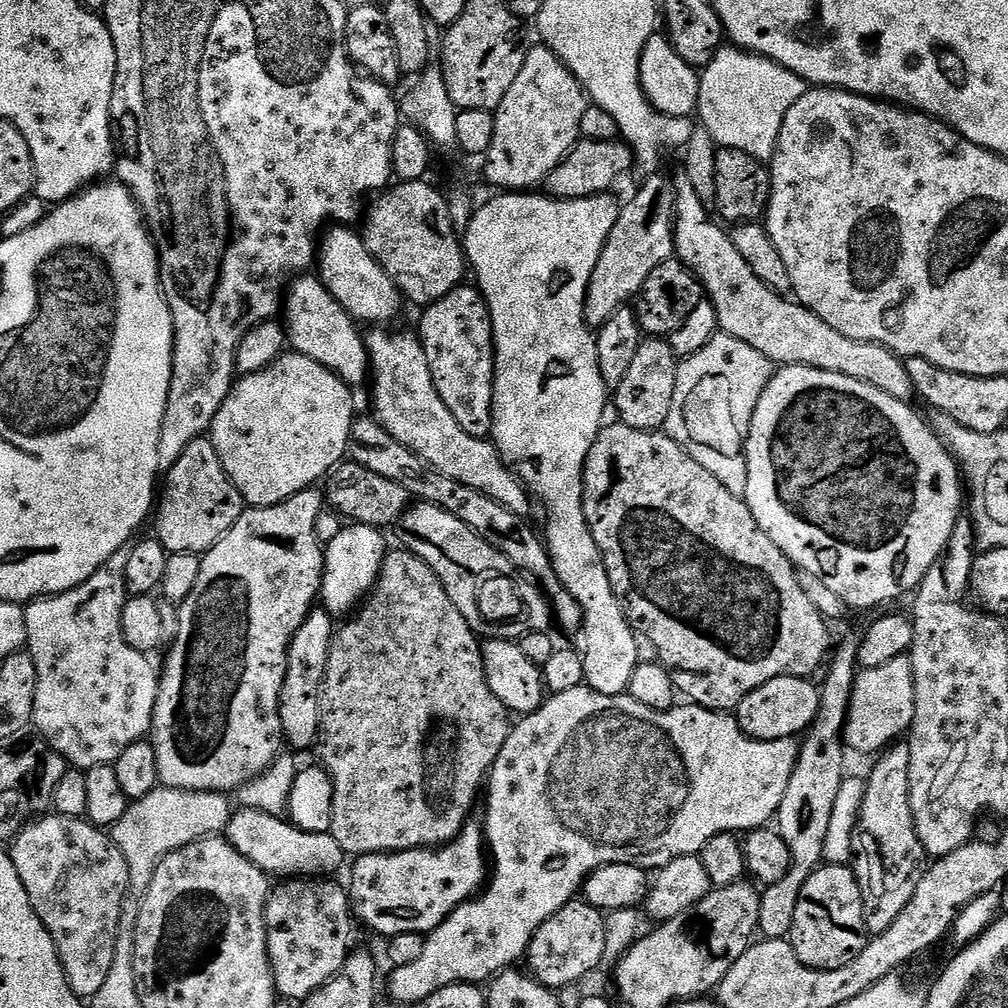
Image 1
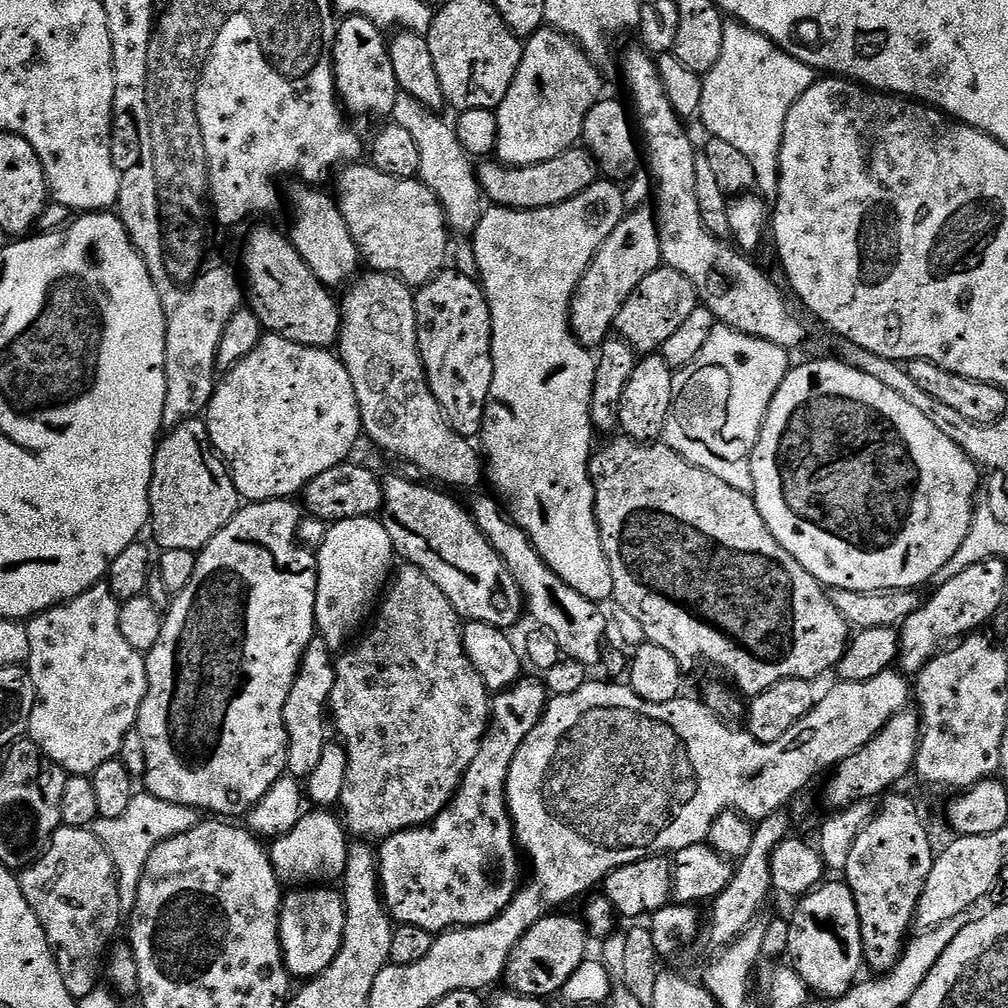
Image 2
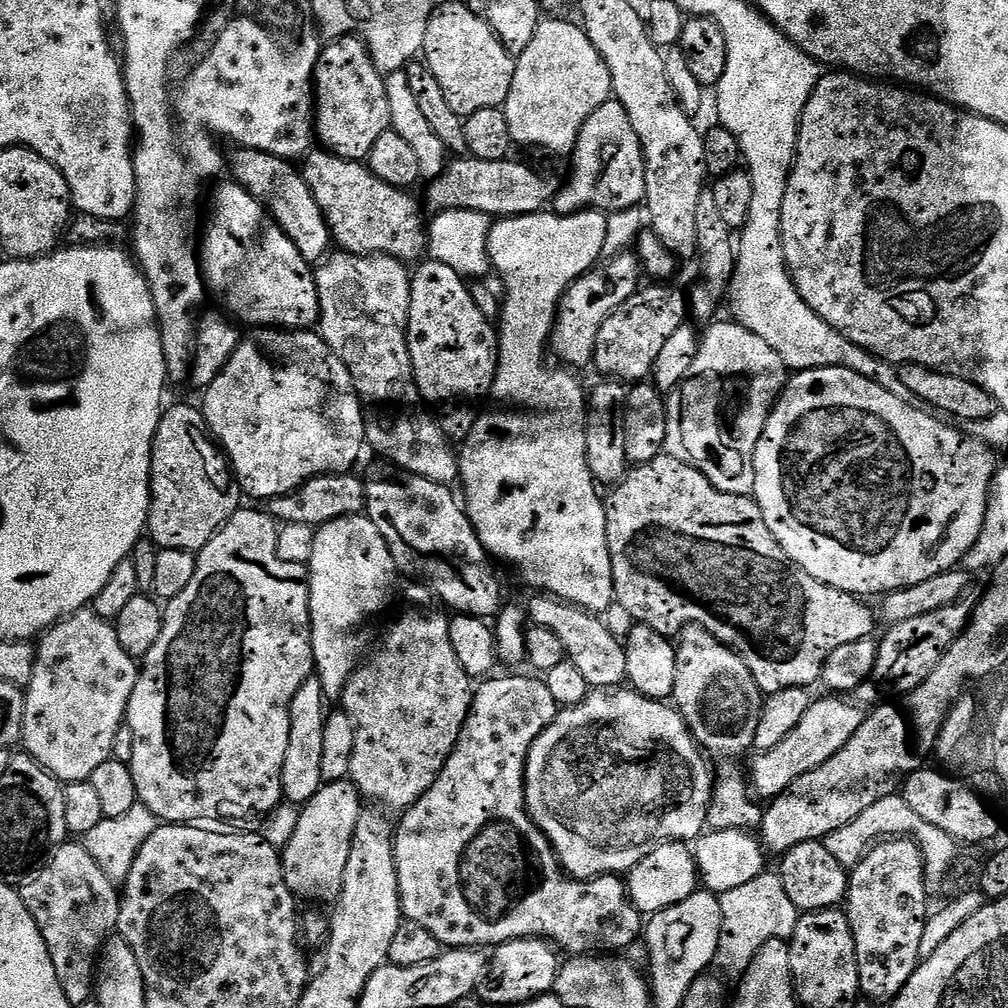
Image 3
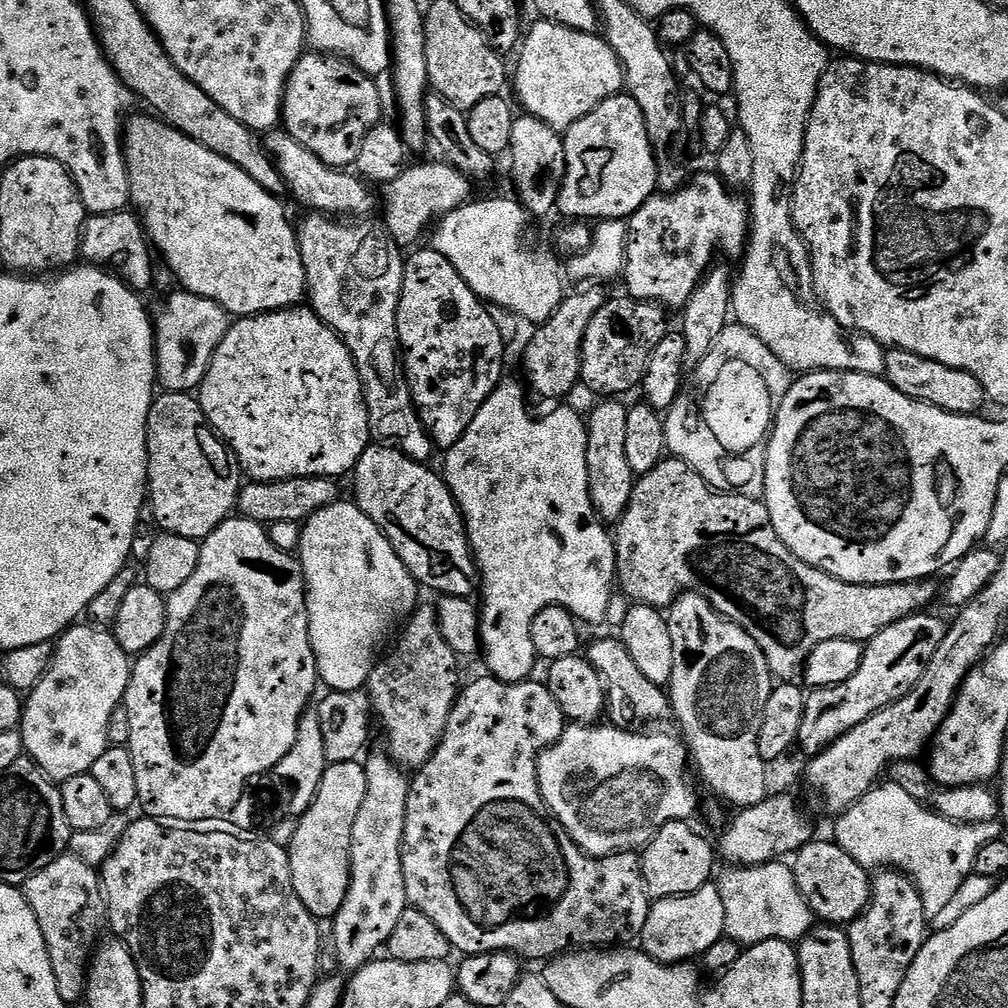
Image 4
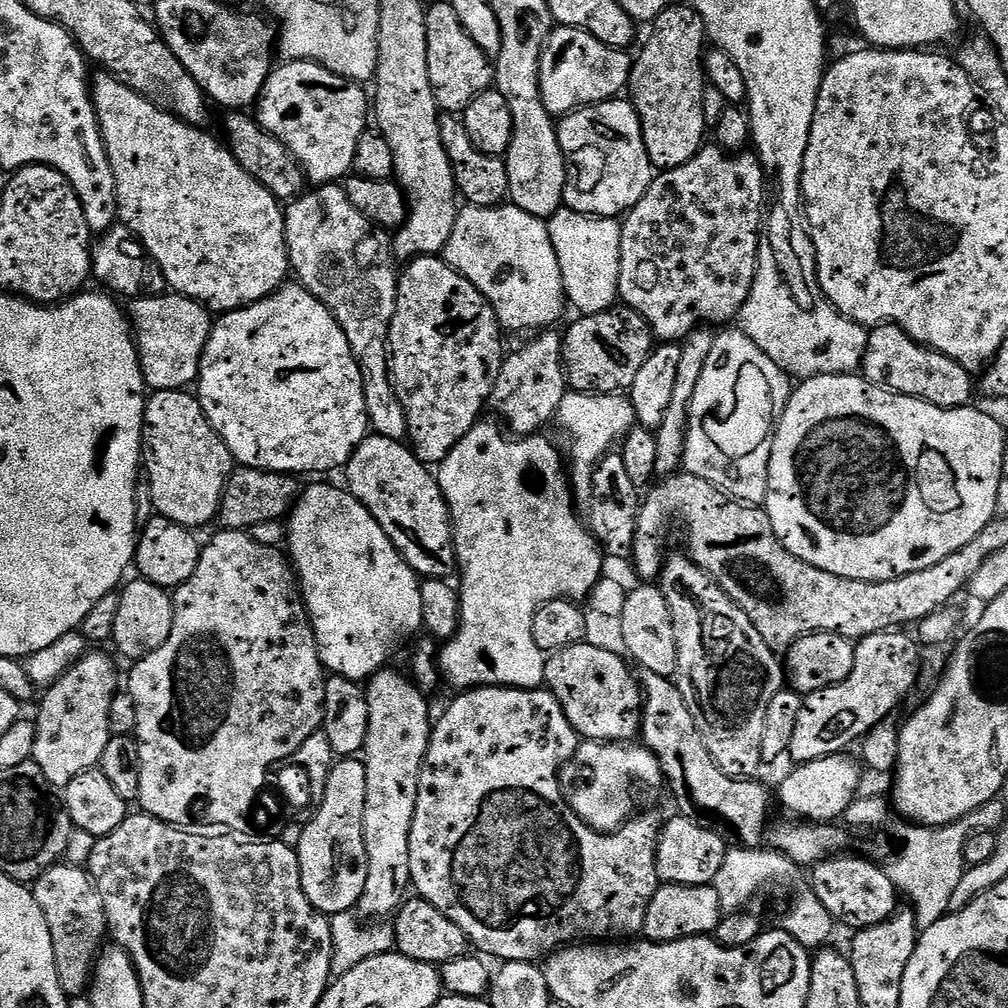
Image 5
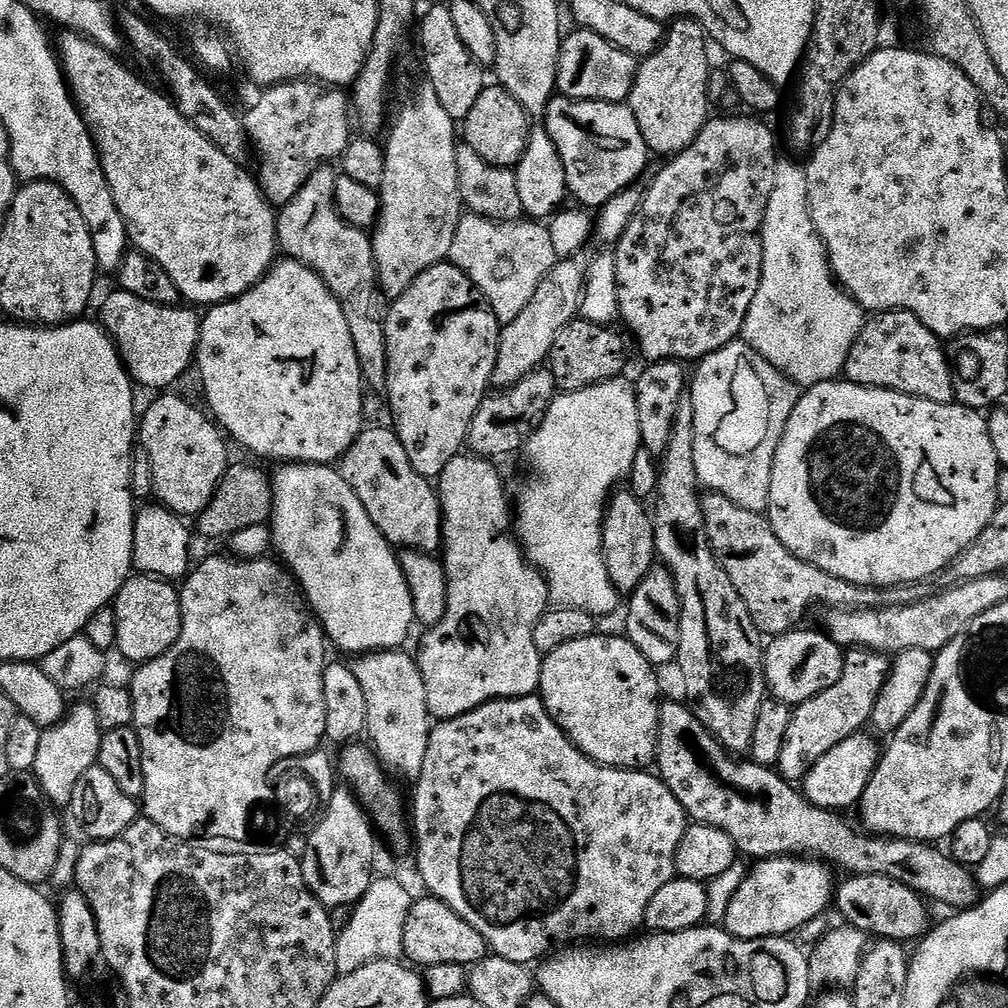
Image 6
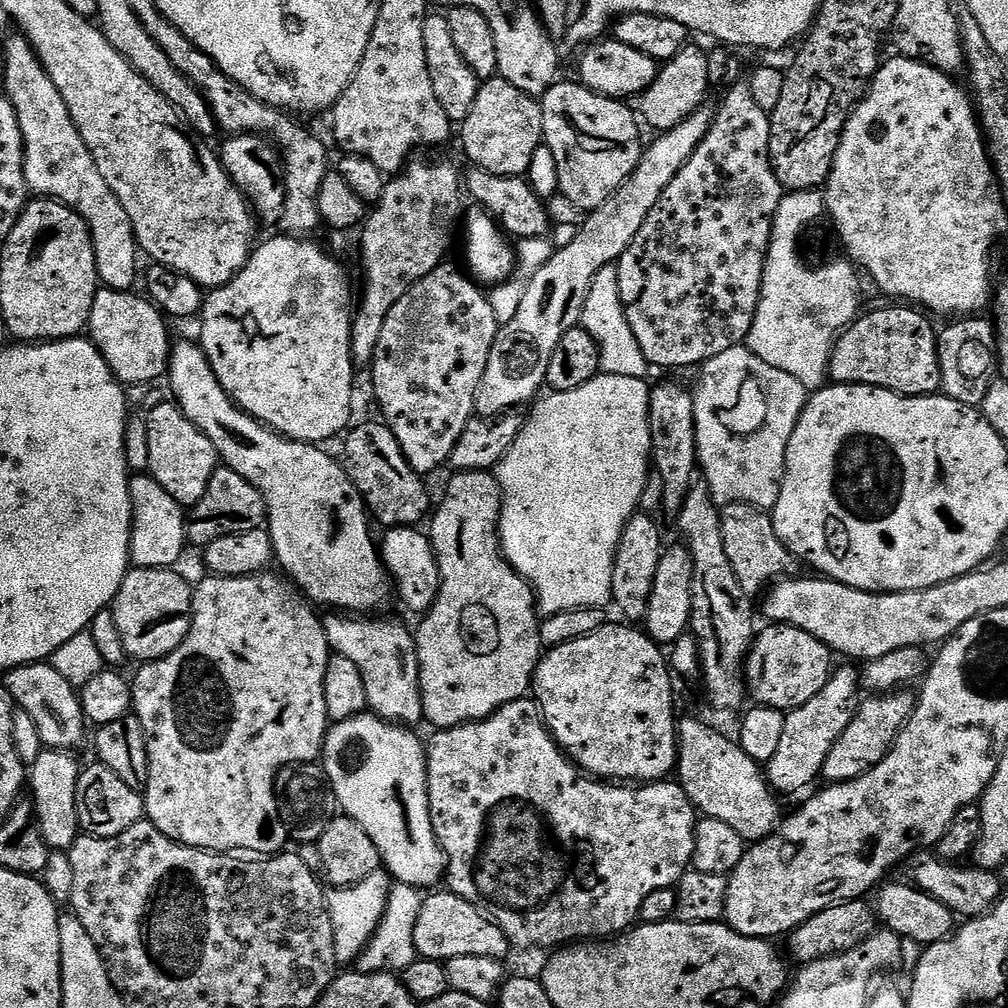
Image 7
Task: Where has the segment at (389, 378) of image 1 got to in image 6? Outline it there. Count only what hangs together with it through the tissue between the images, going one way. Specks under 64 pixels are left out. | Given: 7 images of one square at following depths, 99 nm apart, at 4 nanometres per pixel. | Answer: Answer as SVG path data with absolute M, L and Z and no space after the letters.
M331 163L321 164L306 178L304 188L294 194L292 201L279 209L276 218L278 248L287 259L302 262L326 282L346 314L350 338L354 338L354 350L365 381L371 387L373 384L383 389L388 378L388 355L382 308L380 312L380 277L376 275L372 238L365 229L350 226L341 218L336 208L337 175L337 169Z

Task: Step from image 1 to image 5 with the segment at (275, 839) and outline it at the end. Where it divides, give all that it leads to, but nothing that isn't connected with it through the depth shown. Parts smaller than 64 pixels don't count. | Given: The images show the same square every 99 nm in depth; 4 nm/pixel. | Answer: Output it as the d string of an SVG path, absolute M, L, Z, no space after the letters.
M340 758L328 769L328 781L324 787L324 797L320 809L312 813L303 825L302 840L295 848L302 874L302 890L312 905L331 918L340 912L352 912L366 890L368 859L366 858L366 838L362 834L362 818L366 810L366 770L363 759Z

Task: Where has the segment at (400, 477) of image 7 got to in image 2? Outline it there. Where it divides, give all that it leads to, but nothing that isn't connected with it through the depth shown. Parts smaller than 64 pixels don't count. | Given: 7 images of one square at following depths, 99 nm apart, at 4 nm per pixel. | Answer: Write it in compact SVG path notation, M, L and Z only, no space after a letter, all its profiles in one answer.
M402 474L385 479L383 485L382 519L395 555L422 570L465 621L486 622L495 628L512 630L520 620L520 612L522 616L520 587L506 562L502 562L494 546L478 530L471 511L447 496L452 495L447 491L436 486L427 488L424 482L408 480Z

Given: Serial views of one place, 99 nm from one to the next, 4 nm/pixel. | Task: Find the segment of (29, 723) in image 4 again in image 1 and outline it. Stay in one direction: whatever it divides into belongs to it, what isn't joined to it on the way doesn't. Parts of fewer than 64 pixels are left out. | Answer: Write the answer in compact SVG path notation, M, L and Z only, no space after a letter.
M121 550L109 558L108 563L103 568L98 569L86 582L82 582L77 588L72 588L69 592L59 592L56 596L46 596L39 600L31 601L24 608L24 617L26 618L27 645L26 650L31 654L35 666L35 702L34 714L32 715L33 727L35 731L48 741L52 748L60 756L68 761L69 765L75 766L81 770L87 770L98 766L99 764L115 765L116 759L126 750L126 746L135 744L137 740L145 739L149 735L152 726L152 714L154 712L154 702L156 701L156 686L158 683L158 672L145 653L134 650L126 642L122 634L122 610L126 593L124 591L124 571L126 570L127 551Z

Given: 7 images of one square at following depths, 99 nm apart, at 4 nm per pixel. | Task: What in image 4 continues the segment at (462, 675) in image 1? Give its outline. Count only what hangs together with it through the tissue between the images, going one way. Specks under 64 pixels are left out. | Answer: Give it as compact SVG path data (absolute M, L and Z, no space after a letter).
M417 607L399 636L395 641L396 649L392 653L389 651L372 671L366 695L379 727L381 724L388 735L387 751L392 759L405 770L419 770L434 750L438 750L446 722L450 722L456 697L462 691L462 660L450 650L450 646L446 646L435 607Z

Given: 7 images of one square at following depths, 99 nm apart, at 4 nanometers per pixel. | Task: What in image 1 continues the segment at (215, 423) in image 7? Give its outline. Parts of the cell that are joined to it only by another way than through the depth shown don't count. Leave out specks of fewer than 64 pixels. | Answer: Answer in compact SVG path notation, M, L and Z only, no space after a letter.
M349 523L341 527L338 538L324 548L324 580L318 593L323 611L339 618L343 612L351 613L371 593L384 564L384 535L379 528Z

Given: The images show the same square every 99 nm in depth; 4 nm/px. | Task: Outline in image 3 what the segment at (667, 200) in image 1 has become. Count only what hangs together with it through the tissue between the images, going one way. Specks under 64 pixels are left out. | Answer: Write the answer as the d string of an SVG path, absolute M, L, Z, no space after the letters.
M632 250L609 255L607 258L601 259L596 267L582 273L573 284L564 289L564 295L560 297L560 304L556 308L556 322L552 326L552 338L550 341L550 348L554 353L555 359L557 356L560 359L557 361L563 362L576 370L581 370L580 368L586 367L587 364L589 367L596 359L598 330L602 330L602 322L606 322L606 318L610 318L610 314L614 310L618 310L618 306L622 306L622 302L629 300L638 291L641 284L642 269L640 258Z

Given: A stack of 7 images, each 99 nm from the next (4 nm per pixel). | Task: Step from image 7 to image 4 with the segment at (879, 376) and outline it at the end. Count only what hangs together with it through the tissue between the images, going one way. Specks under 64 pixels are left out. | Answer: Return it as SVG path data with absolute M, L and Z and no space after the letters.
M894 348L885 351L883 377L890 386L894 386L894 390L906 394L906 398L929 404L935 408L941 408L947 412L953 412L959 416L970 416L979 413L981 411L980 407L986 404L984 387L982 382L978 382L978 378L974 378L974 374L966 374L966 370L954 370L950 366L942 366L942 362L934 362L930 358L922 358L910 350Z

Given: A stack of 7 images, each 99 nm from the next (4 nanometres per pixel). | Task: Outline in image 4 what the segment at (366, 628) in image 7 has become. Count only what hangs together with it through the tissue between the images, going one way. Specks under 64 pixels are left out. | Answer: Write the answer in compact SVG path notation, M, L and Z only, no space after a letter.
M369 755L364 764L368 785L362 810L358 810L358 818L354 822L352 881L346 902L342 902L342 910L338 910L331 921L336 956L349 973L357 972L363 964L377 959L379 952L376 951L387 945L398 918L402 918L410 906L402 866L410 776L391 755L383 755Z

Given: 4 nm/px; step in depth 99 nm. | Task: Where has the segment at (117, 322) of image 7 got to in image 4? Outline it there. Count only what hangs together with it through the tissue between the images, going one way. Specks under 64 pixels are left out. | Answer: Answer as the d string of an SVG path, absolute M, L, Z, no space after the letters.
M176 290L164 309L154 316L156 338L156 375L164 392L195 393L206 378L214 354L226 338L230 317L226 309L210 298Z

